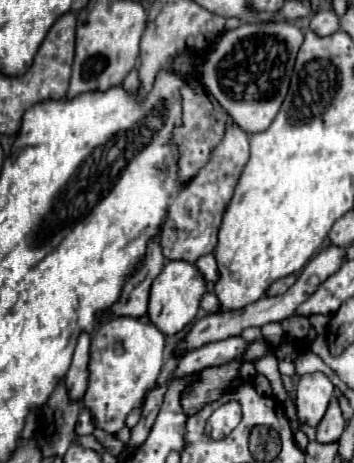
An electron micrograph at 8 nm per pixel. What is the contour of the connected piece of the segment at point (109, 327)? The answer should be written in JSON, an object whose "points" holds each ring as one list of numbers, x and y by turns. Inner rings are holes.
{"points":[[112,318,92,336,90,346,90,384,84,396,96,428,116,434,126,426,126,416,142,406,146,392,156,384,164,358,164,334,150,322,136,318],[116,342,124,346,122,354,114,352]]}

